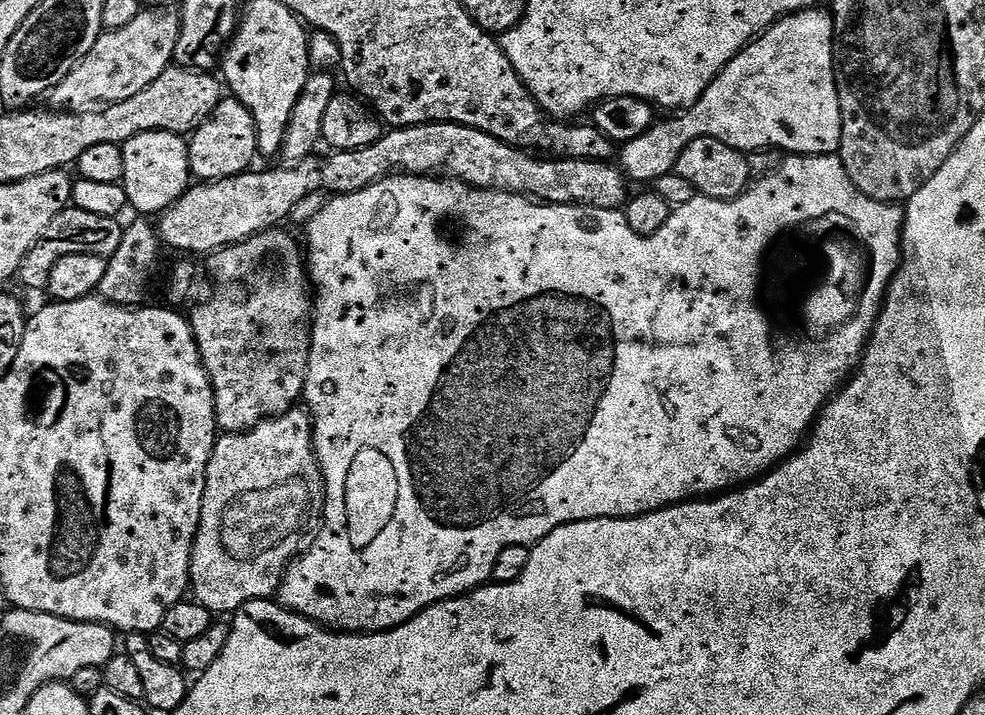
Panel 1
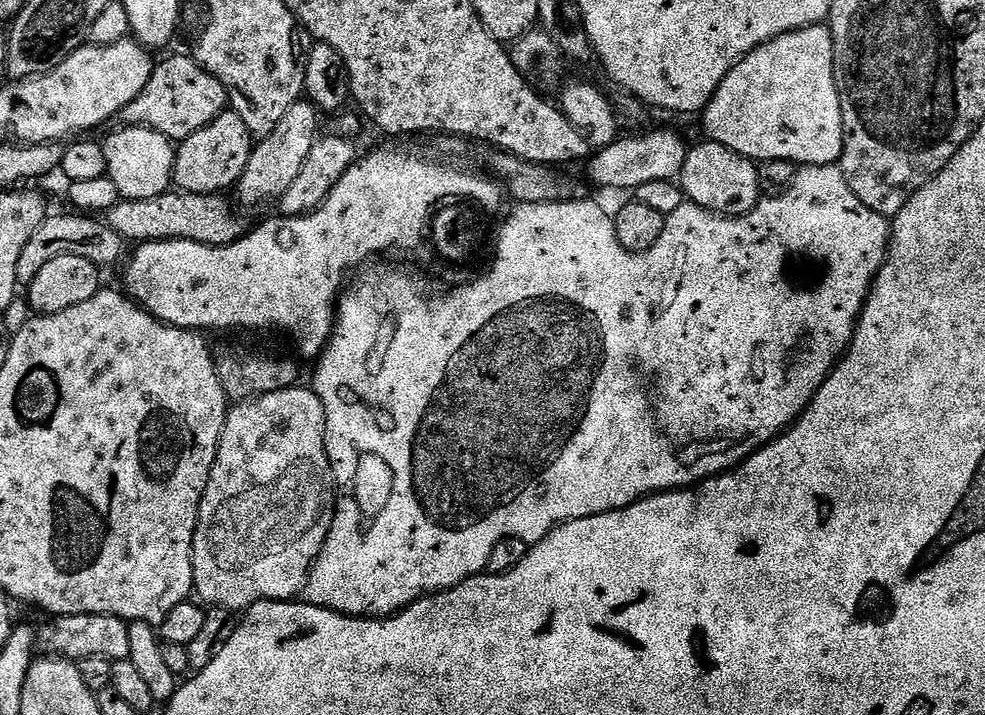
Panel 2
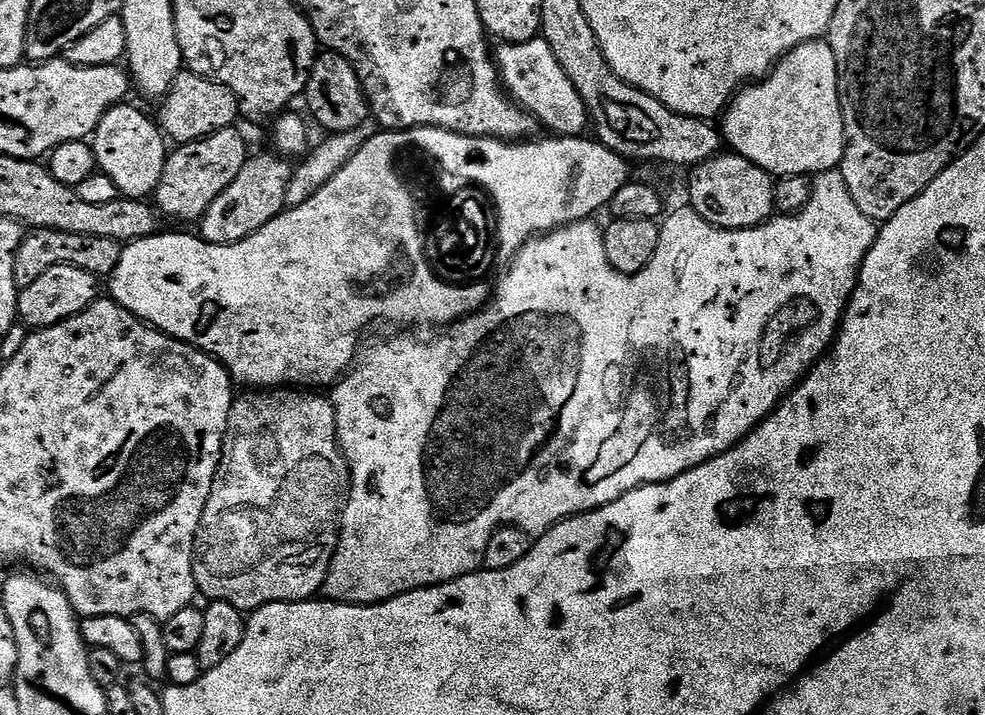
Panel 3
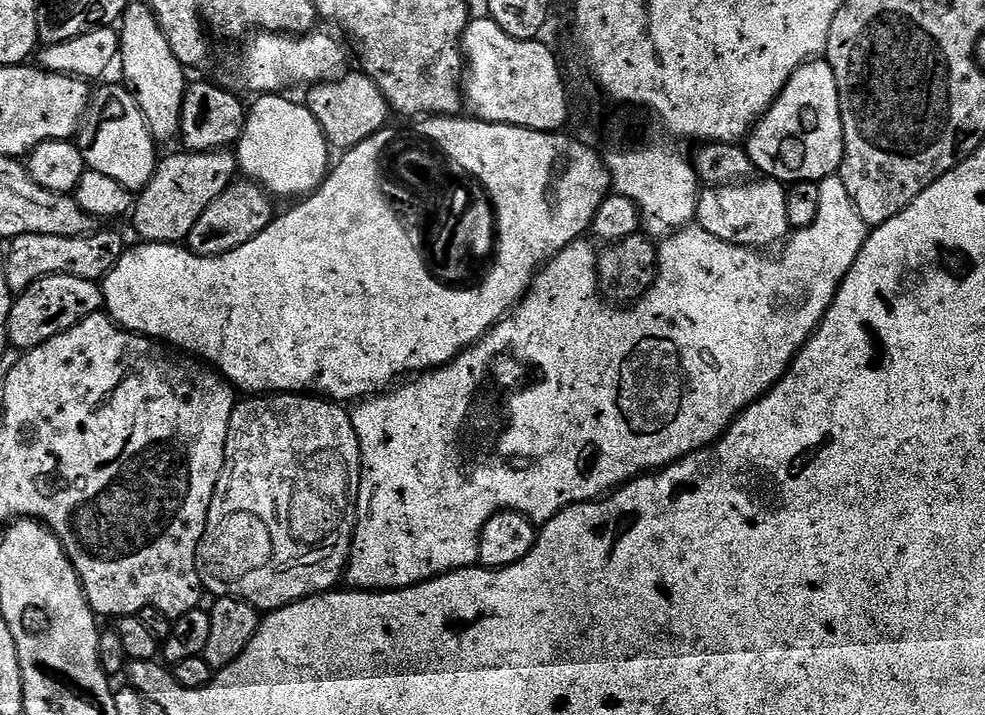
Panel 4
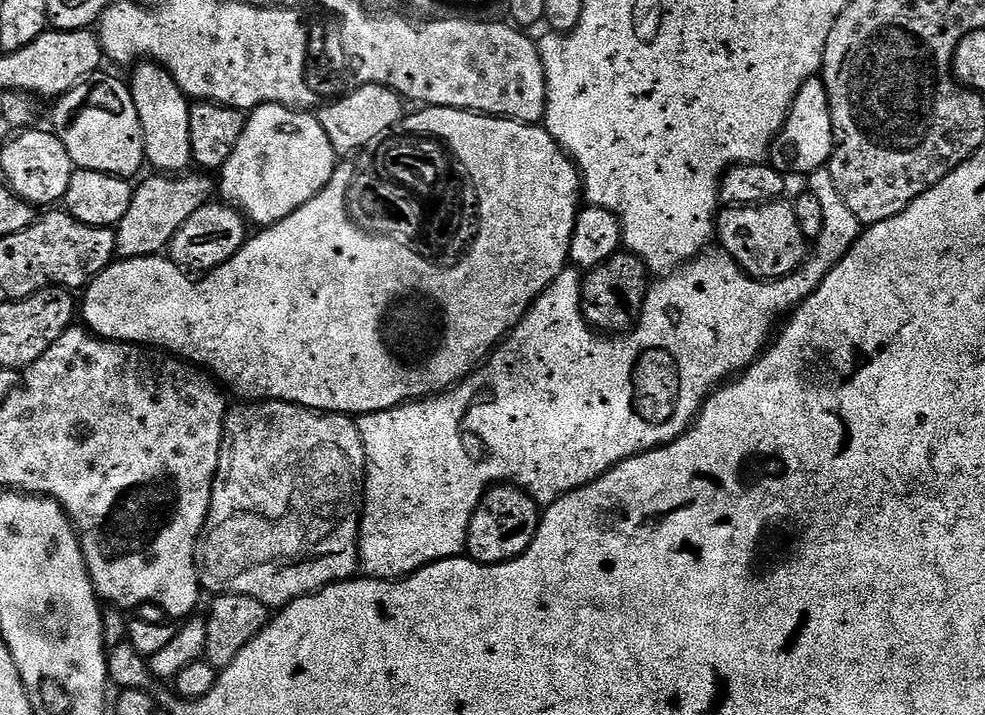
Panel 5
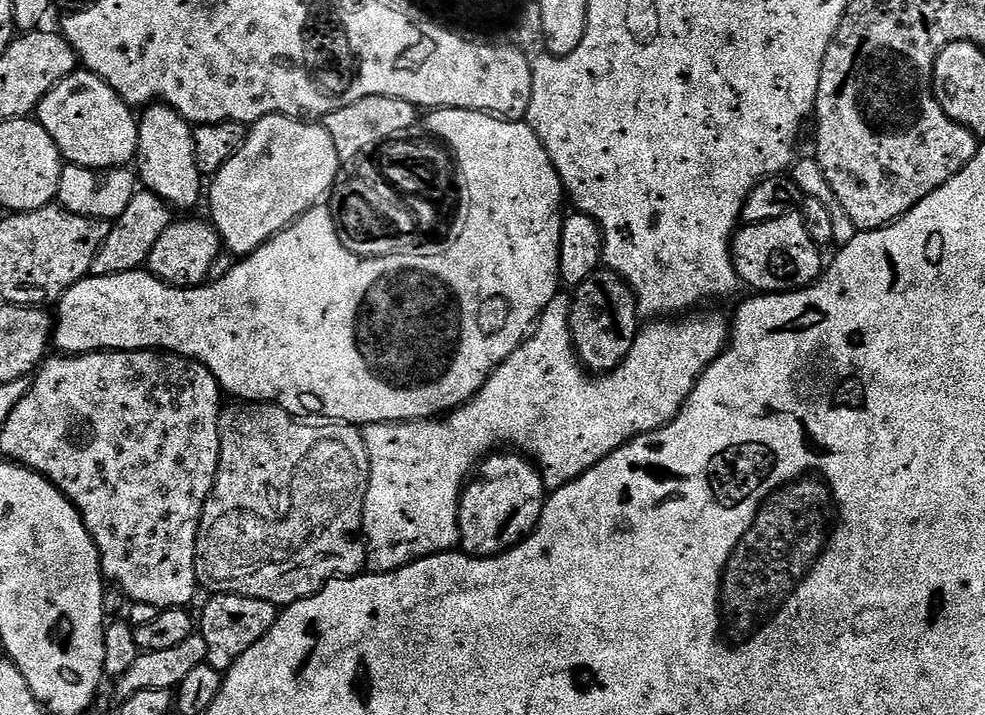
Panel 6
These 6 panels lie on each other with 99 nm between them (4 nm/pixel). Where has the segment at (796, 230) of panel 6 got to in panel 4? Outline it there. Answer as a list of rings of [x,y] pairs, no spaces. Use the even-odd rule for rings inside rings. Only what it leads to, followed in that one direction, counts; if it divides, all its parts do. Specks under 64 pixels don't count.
[[[753,178],[738,184],[722,184],[717,188],[705,187],[696,207],[695,223],[702,230],[722,238],[722,242],[743,248],[768,250],[771,244],[787,241],[790,229],[786,222],[786,194],[788,188],[778,180]]]

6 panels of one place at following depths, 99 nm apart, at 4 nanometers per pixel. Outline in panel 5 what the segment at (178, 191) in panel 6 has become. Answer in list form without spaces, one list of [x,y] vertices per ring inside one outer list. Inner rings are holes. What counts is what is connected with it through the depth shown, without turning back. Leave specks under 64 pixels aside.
[[[140,62],[131,69],[130,87],[138,118],[142,122],[144,135],[144,158],[149,165],[153,164],[160,174],[180,174],[184,167],[192,164],[192,143],[190,142],[189,97],[178,86],[172,75],[155,62]]]

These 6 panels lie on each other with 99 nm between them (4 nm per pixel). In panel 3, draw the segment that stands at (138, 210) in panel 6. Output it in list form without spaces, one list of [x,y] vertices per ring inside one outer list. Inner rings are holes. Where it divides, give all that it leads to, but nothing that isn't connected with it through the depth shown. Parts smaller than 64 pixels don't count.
[[[233,126],[218,130],[218,134],[179,145],[169,155],[154,193],[154,207],[161,217],[199,221],[210,202],[214,202],[214,198],[218,198],[218,194],[222,194],[222,190],[226,190],[234,178],[238,178],[238,173],[242,171],[242,166],[246,166],[250,155],[248,144],[238,129]]]

